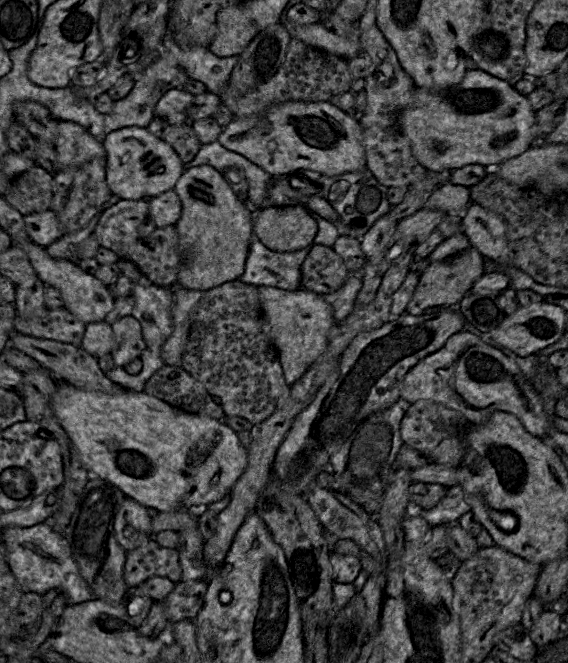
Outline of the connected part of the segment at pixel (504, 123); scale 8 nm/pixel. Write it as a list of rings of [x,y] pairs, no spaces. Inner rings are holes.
[[[477,68],[467,70],[460,83],[447,87],[415,87],[410,104],[401,112],[399,125],[409,141],[412,155],[427,171],[453,171],[468,164],[494,168],[536,143],[535,111],[527,98],[509,83]]]

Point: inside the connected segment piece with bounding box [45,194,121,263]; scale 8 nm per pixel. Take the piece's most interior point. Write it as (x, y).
(66, 248)

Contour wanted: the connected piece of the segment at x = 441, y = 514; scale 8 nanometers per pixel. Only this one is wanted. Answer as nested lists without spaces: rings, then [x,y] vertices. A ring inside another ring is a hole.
[[[458,484],[447,488],[445,496],[434,508],[416,509],[410,506],[409,512],[417,512],[433,527],[458,522],[460,517],[470,510],[471,507],[465,500],[464,490]]]

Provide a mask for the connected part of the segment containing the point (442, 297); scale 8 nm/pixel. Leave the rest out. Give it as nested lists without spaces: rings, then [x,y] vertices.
[[[473,246],[458,255],[443,261],[431,262],[424,273],[420,276],[419,283],[409,301],[406,311],[413,316],[422,315],[426,308],[432,306],[457,307],[459,302],[470,292],[473,284],[485,274],[482,254]]]

